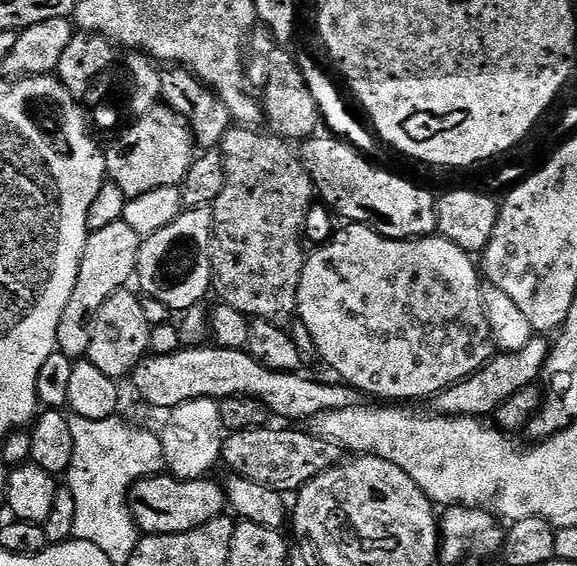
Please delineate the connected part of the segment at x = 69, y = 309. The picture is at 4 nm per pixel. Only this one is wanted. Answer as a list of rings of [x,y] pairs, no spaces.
[[[124,220],[109,224],[109,228],[88,233],[77,272],[77,284],[73,288],[73,296],[69,296],[69,304],[65,304],[65,312],[57,330],[57,350],[65,357],[86,359],[91,344],[91,330],[100,308],[109,300],[109,296],[124,289],[130,283],[127,281],[136,277],[135,265],[139,259],[140,245],[140,234]]]

